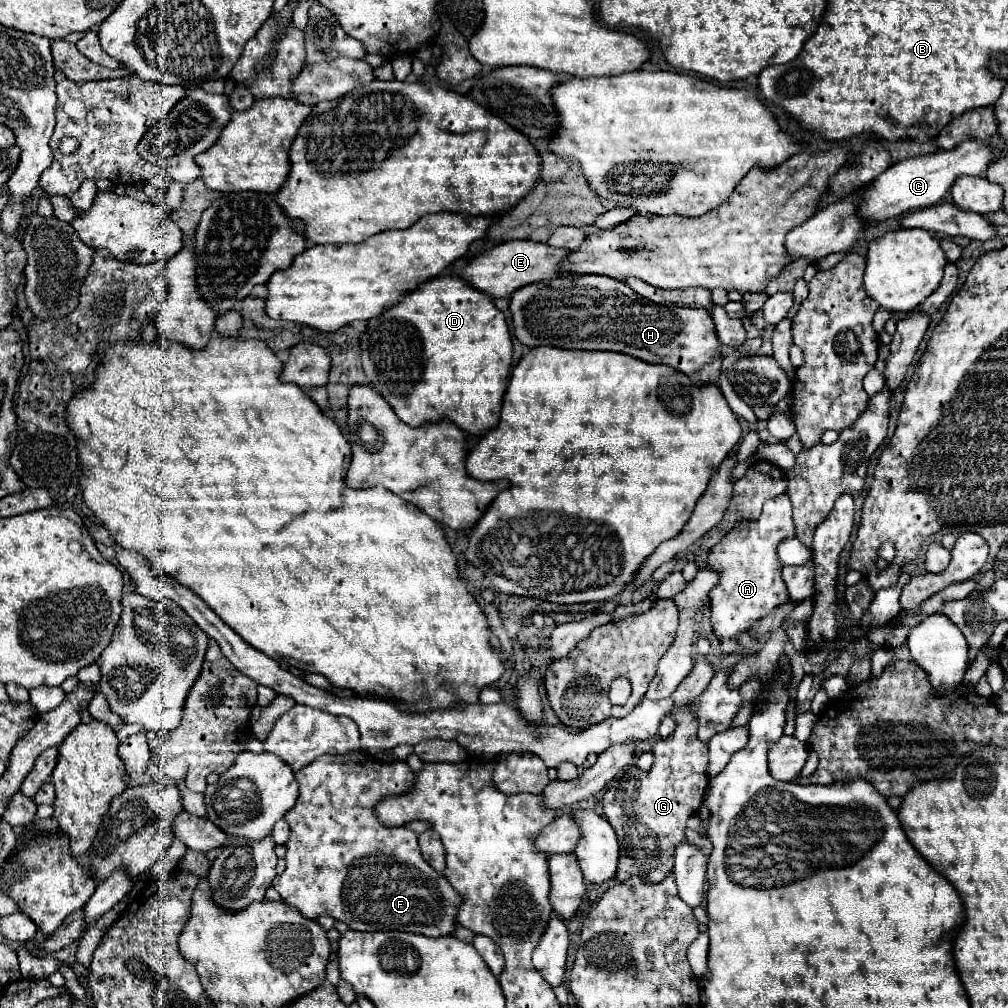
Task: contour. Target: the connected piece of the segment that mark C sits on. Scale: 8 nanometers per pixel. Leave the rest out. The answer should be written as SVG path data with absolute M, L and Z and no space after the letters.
M965 141L953 151L937 151L933 155L899 161L891 165L885 173L881 173L865 189L865 193L861 193L861 205L857 205L857 213L861 213L861 217L865 217L869 225L873 225L903 215L911 209L931 207L945 195L945 191L949 191L957 175L981 175L991 161L993 149L979 141Z

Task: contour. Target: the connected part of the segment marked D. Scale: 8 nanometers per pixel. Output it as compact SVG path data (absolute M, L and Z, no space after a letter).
M455 275L449 277L435 277L427 283L423 283L421 287L417 287L415 291L407 293L403 297L403 301L397 307L391 307L389 311L385 311L383 315L369 319L367 331L361 335L361 359L363 359L363 369L365 375L371 381L371 387L393 407L393 411L397 413L397 417L411 425L411 427L421 427L425 423L439 423L443 417L453 421L459 429L463 429L465 433L483 437L487 431L495 429L499 423L499 411L501 411L501 399L503 393L507 389L507 381L509 381L509 369L511 369L511 355L513 355L513 343L511 343L511 335L509 335L509 327L505 323L505 315L495 307L495 303L491 301L491 297L487 297L485 293L469 287L463 279L457 279Z

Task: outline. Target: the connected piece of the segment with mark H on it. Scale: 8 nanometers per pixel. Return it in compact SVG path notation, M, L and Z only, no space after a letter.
M555 277L551 281L521 287L511 297L513 331L515 337L527 347L561 347L561 349L583 349L583 351L617 351L637 357L645 363L663 363L685 373L693 383L715 383L721 375L721 343L715 333L711 313L707 309L691 307L663 307L651 301L639 301L637 293L623 283L609 277Z

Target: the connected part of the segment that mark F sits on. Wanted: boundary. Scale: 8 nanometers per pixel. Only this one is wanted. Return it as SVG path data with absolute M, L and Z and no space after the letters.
M322 755L295 772L295 777L299 783L299 797L295 807L285 815L291 827L291 835L285 843L287 869L273 879L273 889L279 891L283 901L299 909L303 917L315 919L319 915L329 915L347 923L353 931L407 931L425 937L453 935L461 895L445 881L443 873L437 873L425 863L419 853L417 833L407 827L385 827L373 817L373 805L377 805L377 801L409 791L409 785L413 785L413 771L409 765L385 765L383 761L366 765L346 763L340 756Z

